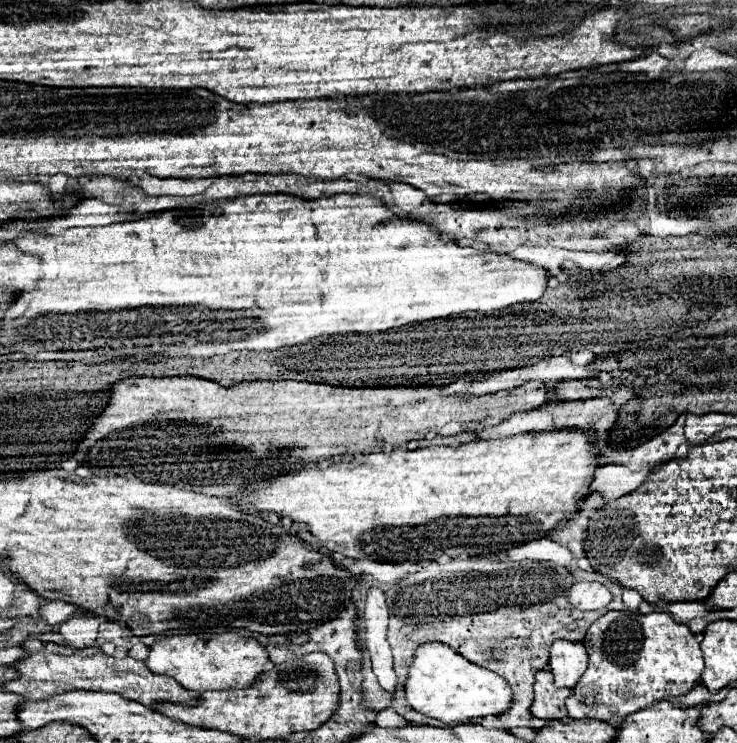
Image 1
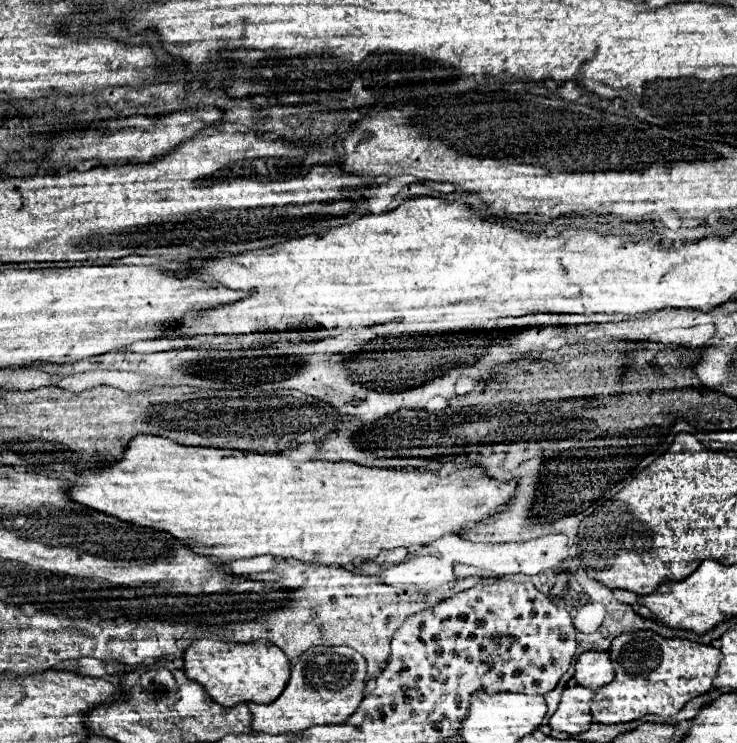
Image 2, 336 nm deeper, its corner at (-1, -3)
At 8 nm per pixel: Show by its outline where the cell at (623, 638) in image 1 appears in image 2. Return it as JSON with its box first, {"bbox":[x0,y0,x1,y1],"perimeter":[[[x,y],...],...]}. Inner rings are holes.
{"bbox":[590,630,720,724],"perimeter":[[[650,630],[618,636],[608,654],[616,676],[608,686],[600,688],[590,702],[592,718],[600,724],[632,722],[646,714],[674,718],[686,702],[712,690],[712,680],[720,666],[718,648],[682,638],[662,638]]]}

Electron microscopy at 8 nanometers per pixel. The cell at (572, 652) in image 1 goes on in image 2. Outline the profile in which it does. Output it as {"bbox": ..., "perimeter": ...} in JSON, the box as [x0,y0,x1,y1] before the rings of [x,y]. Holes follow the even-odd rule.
{"bbox":[574,652,614,692],"perimeter":[[[606,652],[580,654],[580,658],[576,662],[576,674],[574,674],[574,678],[578,680],[580,686],[596,692],[598,688],[612,682],[612,676],[614,676],[614,668],[612,668],[612,660]]]}

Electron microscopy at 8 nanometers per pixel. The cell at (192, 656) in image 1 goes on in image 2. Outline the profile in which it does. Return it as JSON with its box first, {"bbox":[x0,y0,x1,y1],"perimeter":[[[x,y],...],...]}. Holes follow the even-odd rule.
{"bbox":[184,640,290,708],"perimeter":[[[194,640],[184,654],[184,674],[202,684],[212,700],[232,708],[238,704],[268,704],[284,692],[290,678],[290,660],[268,640],[254,640],[246,644],[224,640]]]}

